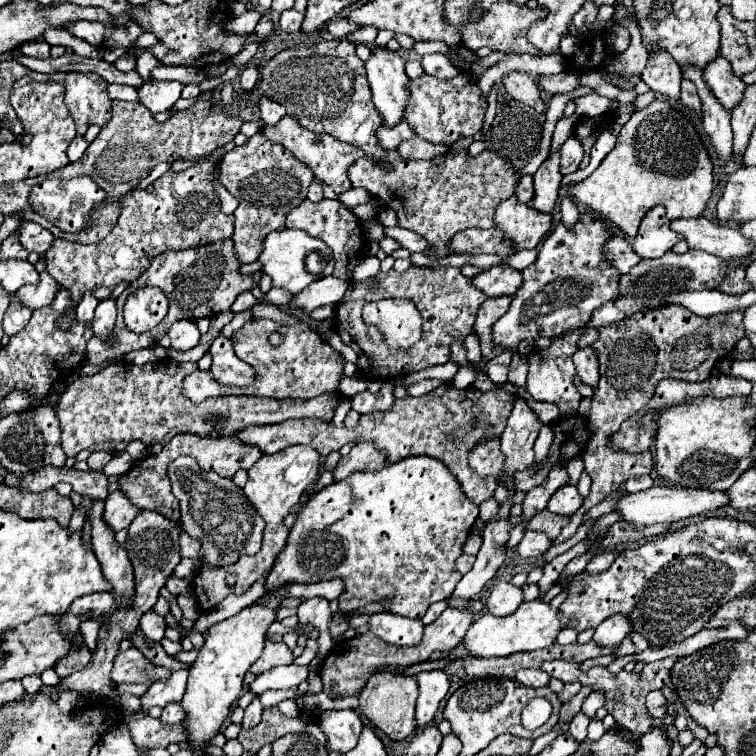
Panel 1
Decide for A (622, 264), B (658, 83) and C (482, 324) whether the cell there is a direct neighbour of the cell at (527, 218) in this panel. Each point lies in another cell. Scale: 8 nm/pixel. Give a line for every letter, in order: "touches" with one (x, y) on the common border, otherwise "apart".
A: apart
B: apart
C: apart

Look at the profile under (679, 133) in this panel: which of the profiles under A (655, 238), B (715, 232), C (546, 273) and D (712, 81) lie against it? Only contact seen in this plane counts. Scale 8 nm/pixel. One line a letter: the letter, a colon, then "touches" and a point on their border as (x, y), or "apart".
A: touches (645, 214)
B: touches (686, 217)
C: touches (596, 215)
D: apart

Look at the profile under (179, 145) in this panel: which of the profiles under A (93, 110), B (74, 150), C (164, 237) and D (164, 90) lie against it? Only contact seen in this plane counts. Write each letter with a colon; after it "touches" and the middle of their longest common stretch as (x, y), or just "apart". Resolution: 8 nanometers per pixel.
A: touches (111, 116)
B: touches (81, 156)
C: touches (91, 243)
D: touches (145, 107)

